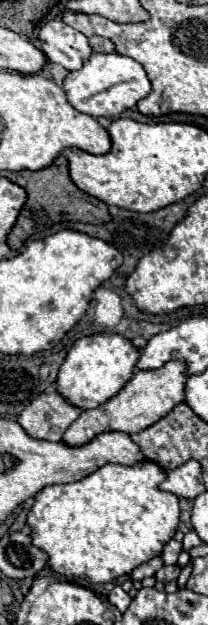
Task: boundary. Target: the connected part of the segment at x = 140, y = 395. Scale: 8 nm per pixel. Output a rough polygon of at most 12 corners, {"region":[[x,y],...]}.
{"region":[[184,363],[136,371],[112,399],[62,435],[80,447],[106,431],[130,435],[184,401]]}

